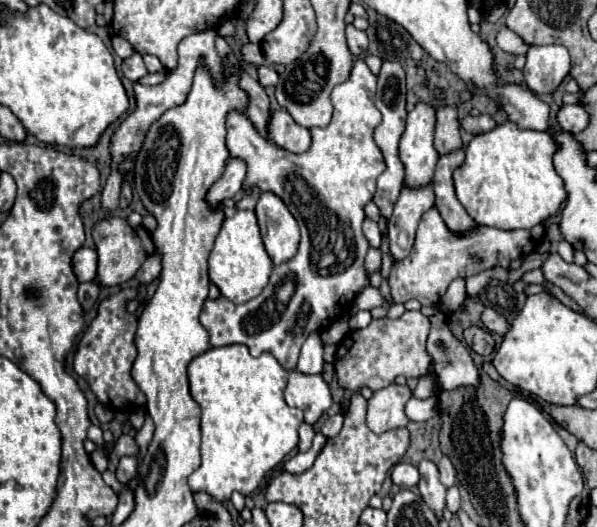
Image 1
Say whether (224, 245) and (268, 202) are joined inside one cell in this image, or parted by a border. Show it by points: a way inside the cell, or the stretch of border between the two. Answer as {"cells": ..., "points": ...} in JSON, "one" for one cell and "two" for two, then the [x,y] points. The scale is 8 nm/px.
{"cells":"two","points":[[254,210],[266,251],[268,252],[270,259],[272,259],[273,261],[273,266]]}

